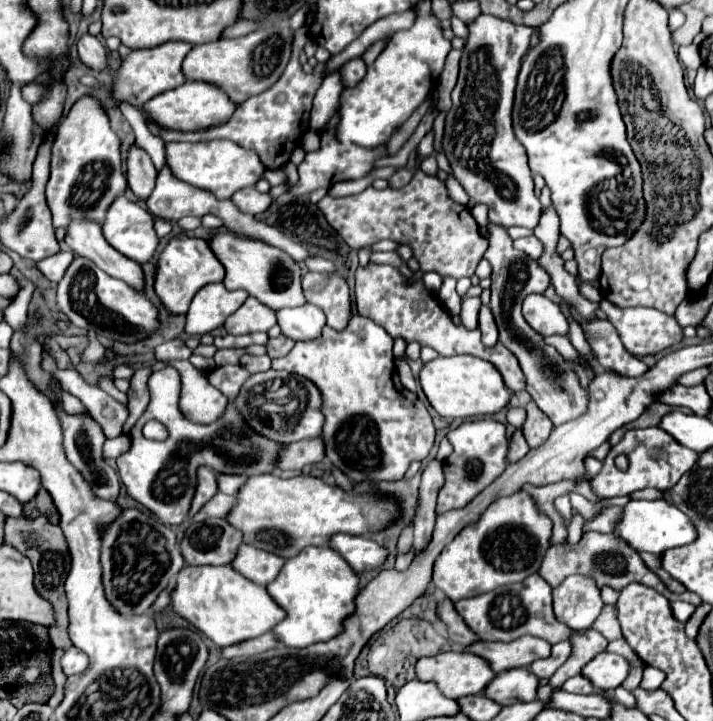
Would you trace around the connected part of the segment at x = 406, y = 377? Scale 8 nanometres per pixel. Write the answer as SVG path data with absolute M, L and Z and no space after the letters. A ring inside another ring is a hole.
M394 359L395 367L397 368L397 372L401 383L403 384L404 388L415 391L418 388L418 381L414 378L411 369L407 363L407 361L402 359Z

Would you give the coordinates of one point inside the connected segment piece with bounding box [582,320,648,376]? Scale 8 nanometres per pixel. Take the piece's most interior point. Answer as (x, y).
(602, 337)

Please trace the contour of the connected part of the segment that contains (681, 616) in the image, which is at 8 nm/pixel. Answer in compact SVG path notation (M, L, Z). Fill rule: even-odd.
M672 602L670 606L672 606L672 612L674 612L674 618L680 620L680 622L686 622L694 612L694 606L690 606L688 602Z

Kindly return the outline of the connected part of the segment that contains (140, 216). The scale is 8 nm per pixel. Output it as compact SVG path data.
M124 196L110 206L102 234L110 246L138 264L146 264L160 242L154 232L152 214Z

